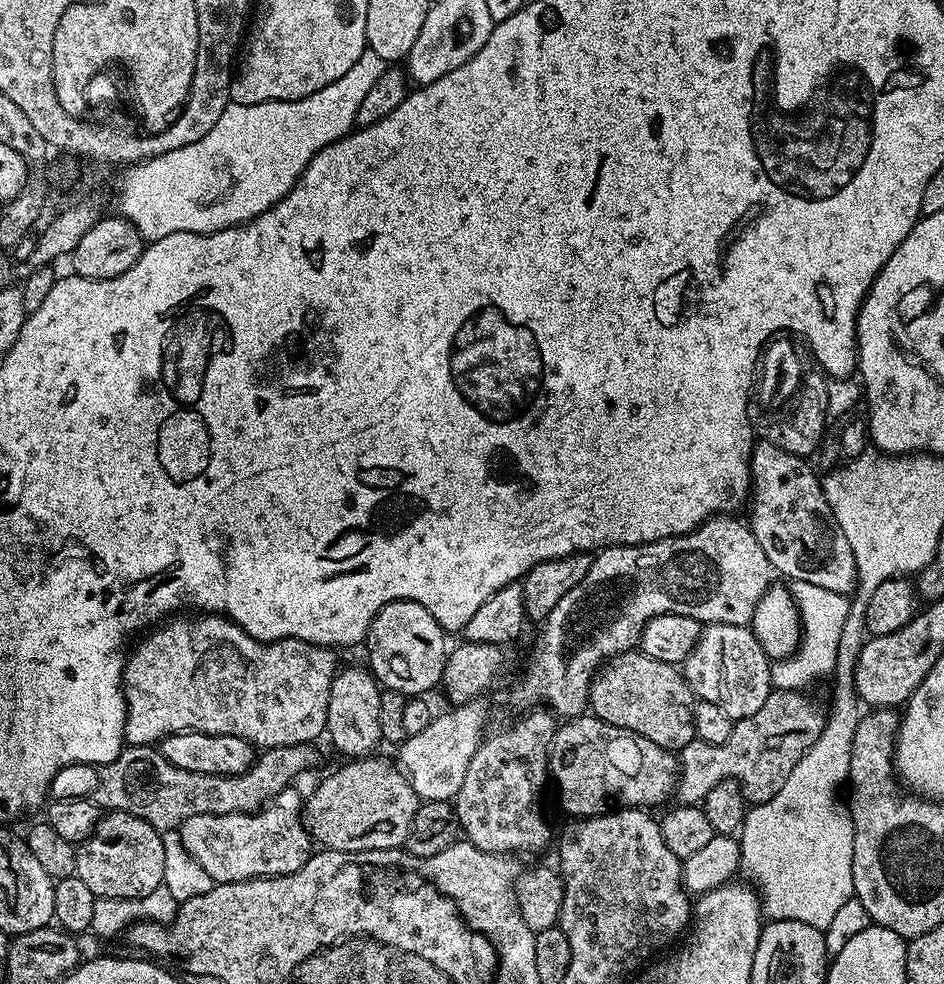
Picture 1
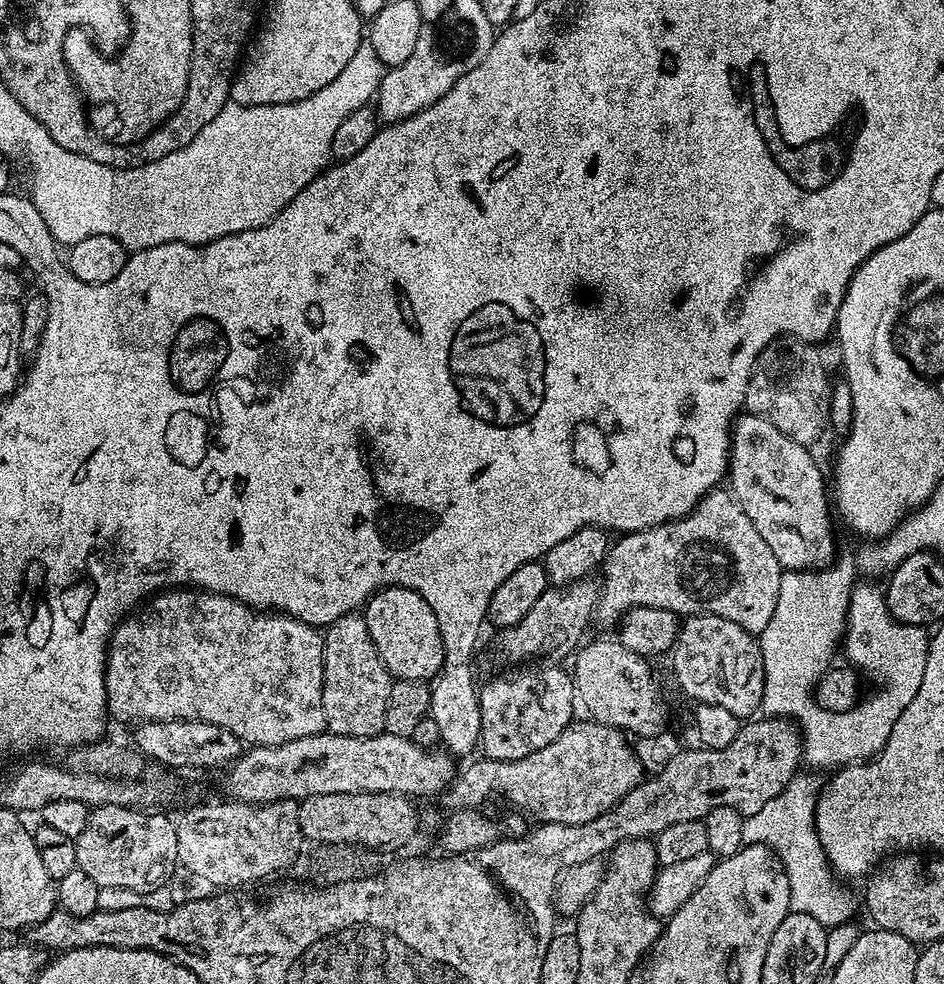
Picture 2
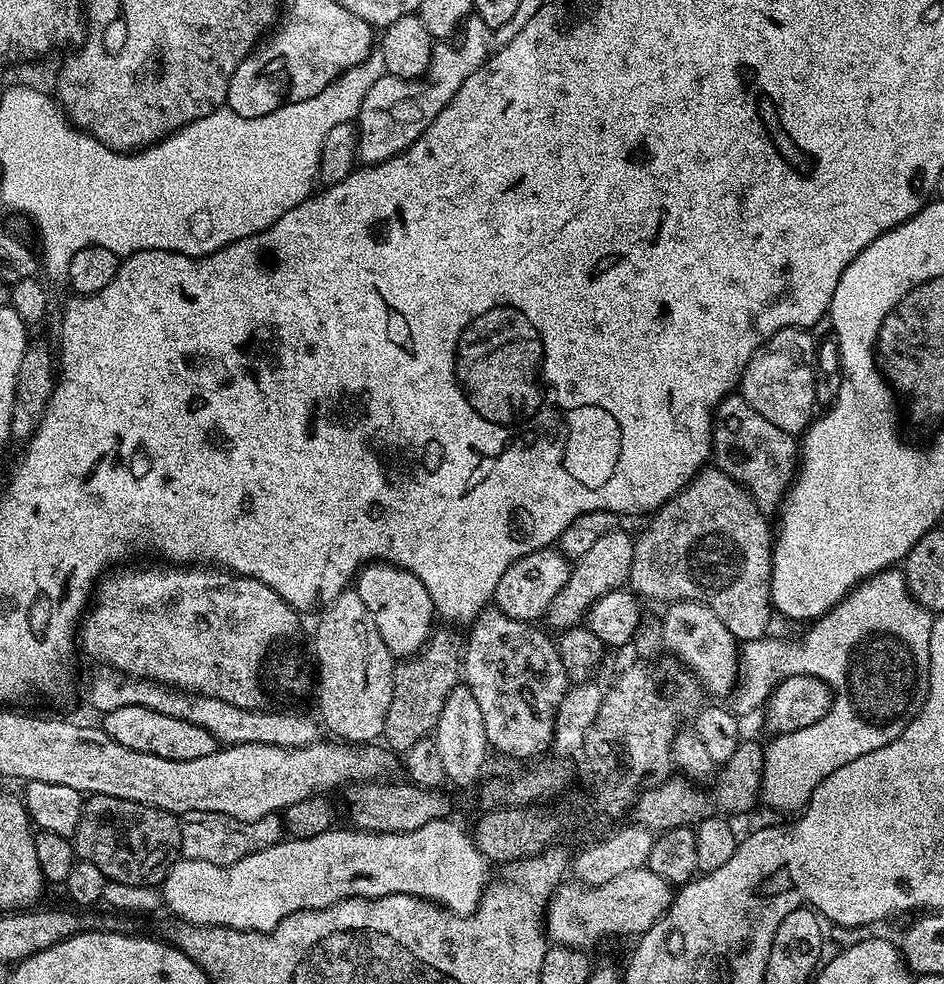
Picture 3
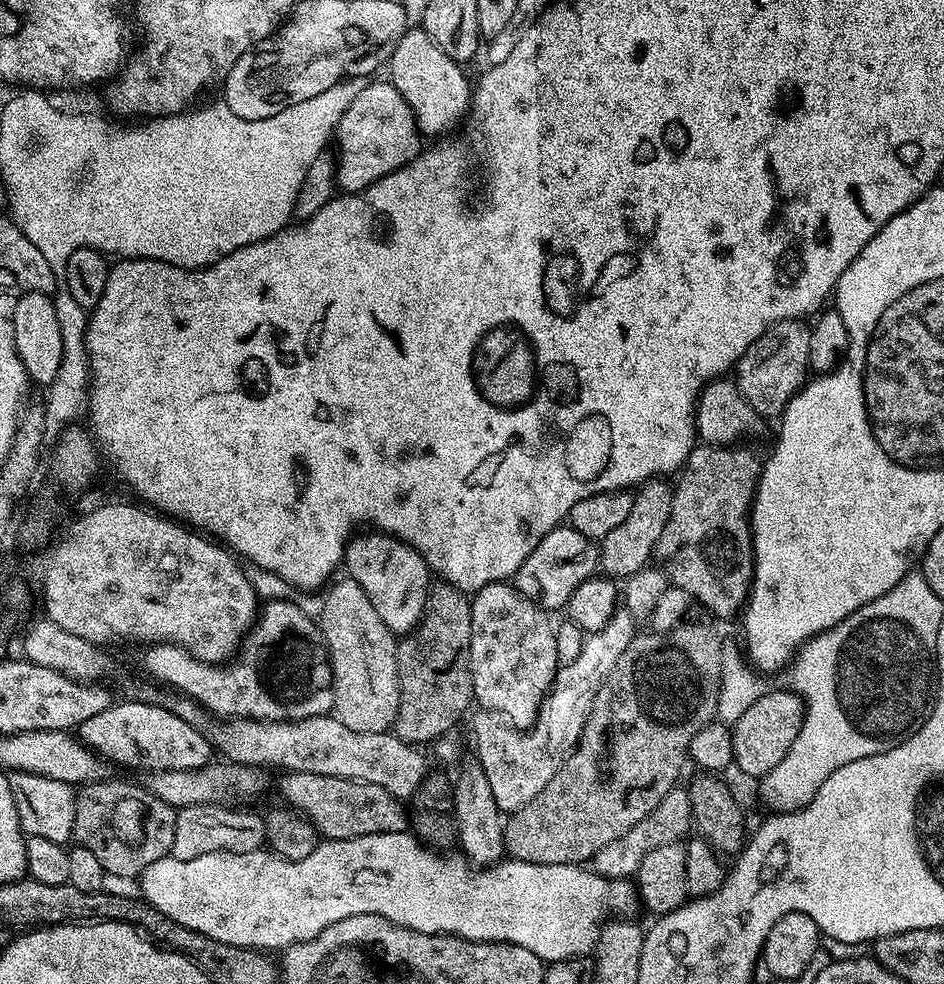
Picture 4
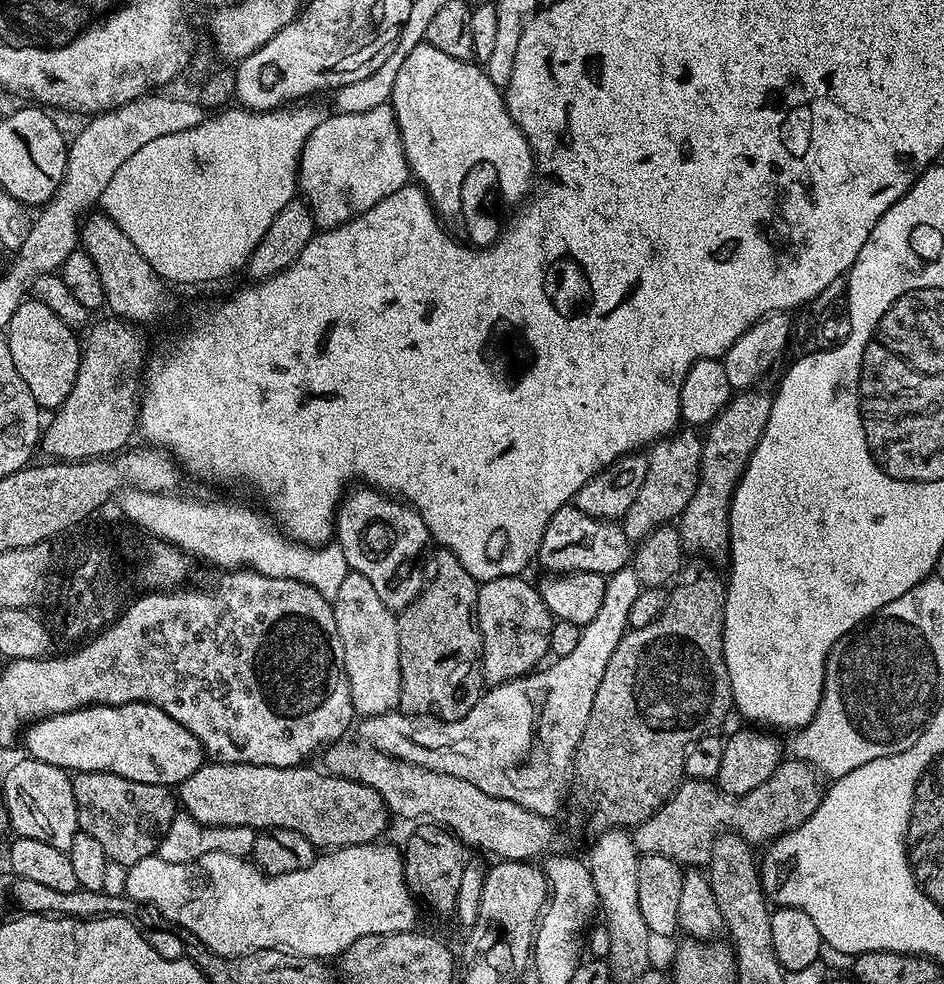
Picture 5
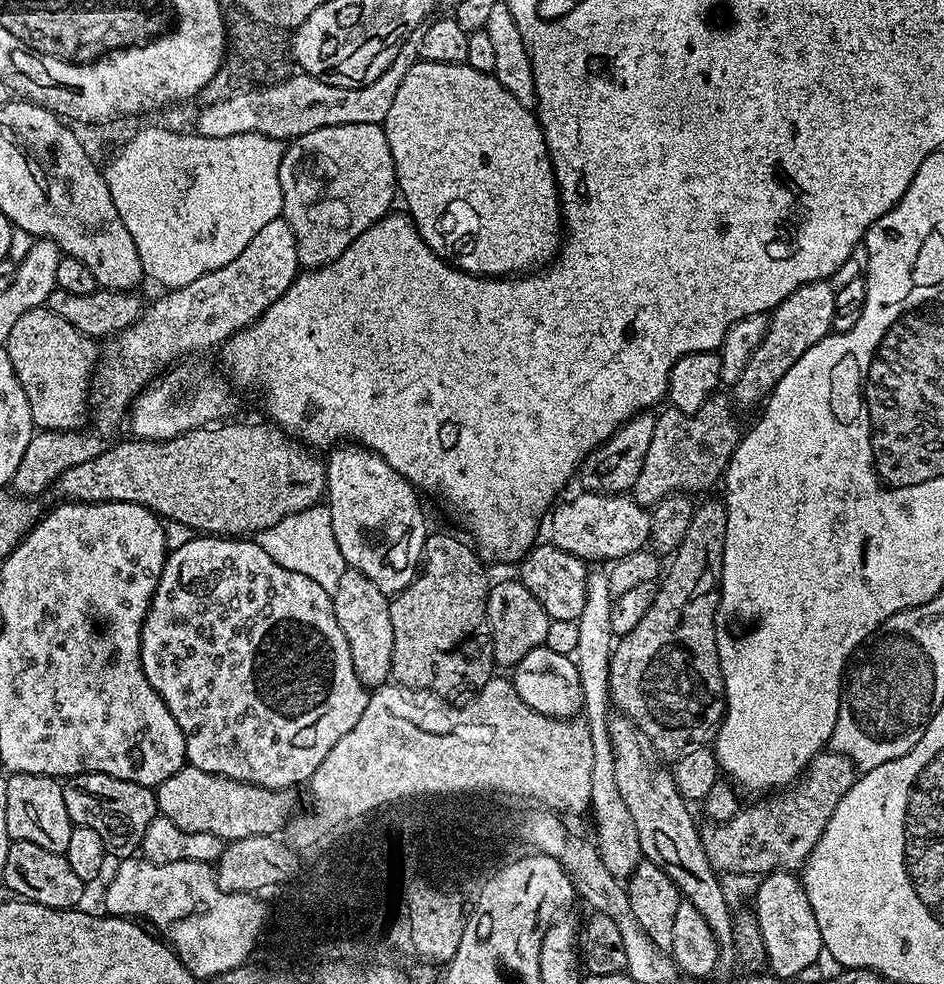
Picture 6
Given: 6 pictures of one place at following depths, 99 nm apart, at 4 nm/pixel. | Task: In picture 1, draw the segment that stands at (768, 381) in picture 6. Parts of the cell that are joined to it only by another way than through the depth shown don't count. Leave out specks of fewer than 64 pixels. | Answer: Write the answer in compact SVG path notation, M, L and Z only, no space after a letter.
M721 514L713 516L704 524L698 525L692 532L687 532L681 536L671 536L670 538L662 538L655 540L649 544L618 544L615 548L601 548L592 556L592 565L586 578L582 578L582 582L578 582L578 586L574 586L574 590L568 591L562 599L559 600L558 606L554 606L554 610L548 615L547 620L543 621L540 637L536 640L536 656L532 656L528 660L528 670L524 674L524 681L513 690L512 696L520 704L528 704L524 706L536 706L539 700L545 700L547 707L551 709L557 717L575 718L589 707L588 691L592 685L592 680L596 677L596 673L600 671L605 661L611 660L612 657L623 654L623 652L633 651L640 643L640 635L646 626L646 622L650 622L650 618L658 618L662 614L686 614L690 618L699 620L701 625L709 624L743 624L751 625L754 618L754 612L758 610L758 602L762 602L762 594L766 594L766 590L771 588L774 583L774 569L770 558L766 558L766 550L762 550L762 546L758 543L758 538L754 538L751 527L747 523L744 524L740 520L735 520L735 515Z

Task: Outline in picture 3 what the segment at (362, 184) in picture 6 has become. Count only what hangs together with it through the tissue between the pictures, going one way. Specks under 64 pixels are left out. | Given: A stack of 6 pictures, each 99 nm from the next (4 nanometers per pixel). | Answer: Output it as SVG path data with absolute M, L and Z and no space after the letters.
M471 15L464 21L459 33L449 39L433 43L432 61L423 78L403 80L385 74L370 86L366 98L362 98L360 115L354 123L358 129L356 151L365 165L381 164L404 152L438 118L445 106L458 94L462 82L478 70L490 55L493 29L482 22L478 15Z

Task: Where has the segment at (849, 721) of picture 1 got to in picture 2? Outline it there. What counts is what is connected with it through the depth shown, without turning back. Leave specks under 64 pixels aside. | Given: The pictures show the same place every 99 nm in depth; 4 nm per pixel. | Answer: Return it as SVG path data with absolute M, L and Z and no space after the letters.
M816 774L804 775L793 776L782 794L778 794L778 798L770 798L758 814L745 816L742 838L745 844L765 844L776 853L784 867L784 878L790 882L791 911L810 914L810 918L822 922L824 928L837 928L853 919L858 900L840 885L843 883L833 872L816 833L816 799L820 797L822 780Z

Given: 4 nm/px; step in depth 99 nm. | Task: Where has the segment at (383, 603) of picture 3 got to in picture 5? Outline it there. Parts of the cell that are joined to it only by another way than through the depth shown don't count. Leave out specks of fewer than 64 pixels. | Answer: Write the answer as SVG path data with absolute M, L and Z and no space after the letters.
M367 486L352 491L341 499L336 513L335 543L346 554L349 569L362 574L362 578L370 578L370 586L374 586L378 598L388 608L399 610L410 606L422 587L416 559L430 544L428 527L415 510L399 499Z

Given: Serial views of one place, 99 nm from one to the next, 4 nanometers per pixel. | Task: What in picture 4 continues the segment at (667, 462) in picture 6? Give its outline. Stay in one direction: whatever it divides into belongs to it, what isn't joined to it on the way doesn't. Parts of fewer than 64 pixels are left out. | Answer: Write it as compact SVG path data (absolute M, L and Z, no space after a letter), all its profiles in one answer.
M653 478L639 485L634 492L634 506L630 509L630 515L599 541L598 568L605 577L630 577L653 559L658 538L662 538L662 530L666 530L666 522L670 518L673 485L668 482L664 478Z

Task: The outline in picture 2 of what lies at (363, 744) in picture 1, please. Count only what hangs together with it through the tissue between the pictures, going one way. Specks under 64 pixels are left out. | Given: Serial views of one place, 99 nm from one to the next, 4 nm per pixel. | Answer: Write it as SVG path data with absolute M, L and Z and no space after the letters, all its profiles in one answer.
M363 615L338 618L327 625L323 637L322 710L326 710L327 731L363 740L368 736L380 735L385 731L384 719L394 680L389 676L382 658L378 658L378 650L374 650L374 642L370 638L370 630L366 630Z

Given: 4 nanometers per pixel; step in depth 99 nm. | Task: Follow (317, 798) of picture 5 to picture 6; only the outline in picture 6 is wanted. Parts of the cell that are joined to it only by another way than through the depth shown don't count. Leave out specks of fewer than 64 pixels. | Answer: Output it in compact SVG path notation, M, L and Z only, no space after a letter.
M191 766L180 768L178 774L170 774L170 778L157 784L154 791L157 813L170 818L178 830L190 834L214 834L225 842L279 833L296 804L291 791L263 788L234 778L215 776Z

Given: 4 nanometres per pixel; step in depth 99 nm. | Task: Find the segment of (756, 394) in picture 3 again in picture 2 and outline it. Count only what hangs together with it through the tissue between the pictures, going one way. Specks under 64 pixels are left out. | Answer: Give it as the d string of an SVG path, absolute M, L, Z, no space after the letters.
M803 344L794 348L786 358L788 369L785 372L765 374L765 376L753 378L746 386L746 394L744 395L744 408L751 415L765 416L770 422L774 422L774 426L778 426L778 430L782 430L782 434L786 434L786 438L794 438L794 442L809 446L815 445L815 440L823 434L824 428L826 432L829 427L828 407L832 397L832 384L830 379L828 380L828 372L824 369L823 362L820 361L820 350L814 344Z

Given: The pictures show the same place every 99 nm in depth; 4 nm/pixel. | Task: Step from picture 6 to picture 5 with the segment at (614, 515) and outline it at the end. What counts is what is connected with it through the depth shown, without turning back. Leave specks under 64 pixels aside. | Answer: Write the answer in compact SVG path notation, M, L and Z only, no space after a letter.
M571 506L559 508L542 534L538 564L548 574L565 572L597 572L602 577L609 577L619 568L627 568L634 548L628 535L619 523L610 520L599 520L582 510Z

